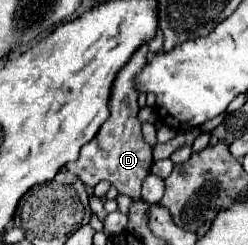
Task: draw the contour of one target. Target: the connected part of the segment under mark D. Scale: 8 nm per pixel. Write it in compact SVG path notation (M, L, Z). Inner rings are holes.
M141 44L137 52L131 56L131 60L119 70L119 76L115 76L115 86L111 88L111 100L109 100L109 118L103 128L99 128L99 136L91 140L91 144L81 148L81 156L75 162L67 162L65 168L73 174L77 174L85 186L95 186L101 180L111 182L121 194L127 194L131 198L141 196L141 182L149 174L153 164L153 148L145 144L141 136L141 122L137 120L137 92L133 88L133 78L141 72L141 68L147 64L147 44Z

